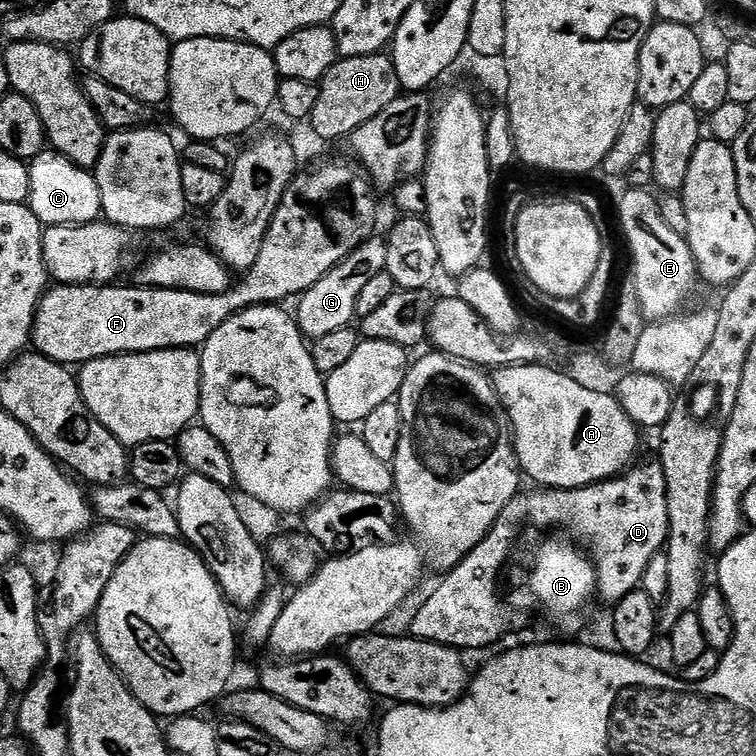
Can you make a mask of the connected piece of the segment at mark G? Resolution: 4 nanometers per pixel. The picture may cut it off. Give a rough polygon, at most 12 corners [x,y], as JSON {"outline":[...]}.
{"outline":[[387,243],[358,246],[299,297],[309,341],[349,327],[365,285],[386,270]]}

